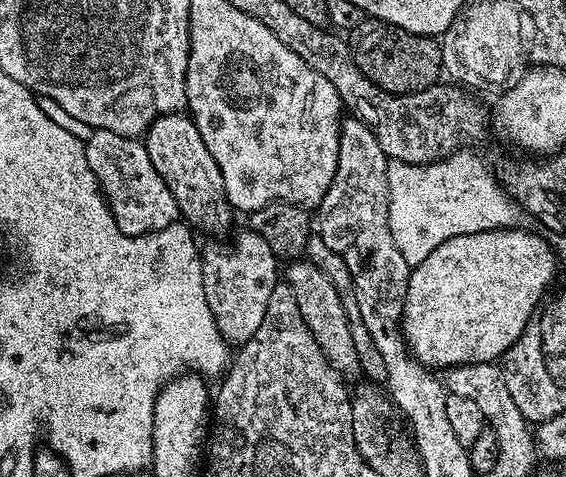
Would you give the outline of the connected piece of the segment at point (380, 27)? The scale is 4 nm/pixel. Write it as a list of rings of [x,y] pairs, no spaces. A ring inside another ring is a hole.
[[[364,20],[353,30],[353,35],[355,35],[355,42],[353,38],[350,43],[351,56],[357,64],[357,68],[361,68],[361,72],[365,72],[365,76],[369,80],[373,80],[373,84],[380,86],[385,92],[390,94],[421,92],[425,88],[436,85],[440,81],[439,74],[444,73],[443,48],[434,37],[414,34],[405,28],[388,26],[387,23],[378,20]]]

